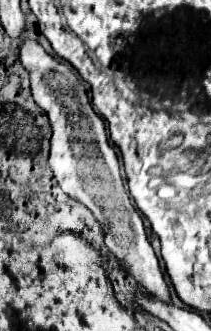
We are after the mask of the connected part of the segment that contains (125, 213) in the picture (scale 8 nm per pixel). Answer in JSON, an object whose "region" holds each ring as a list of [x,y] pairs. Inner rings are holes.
{"region":[[[21,39],[19,61],[29,73],[31,93],[33,93],[35,103],[43,111],[47,111],[51,127],[53,127],[49,167],[53,169],[53,175],[59,187],[71,199],[85,205],[93,213],[93,217],[99,221],[103,229],[105,245],[117,257],[119,267],[125,273],[129,273],[149,295],[157,297],[159,301],[171,303],[169,285],[161,273],[159,259],[151,243],[147,241],[147,233],[145,233],[141,215],[137,213],[133,201],[129,199],[123,187],[119,161],[117,161],[113,147],[107,141],[105,123],[93,111],[81,79],[73,73],[73,69],[67,67],[67,63],[51,57],[33,39]]]}

